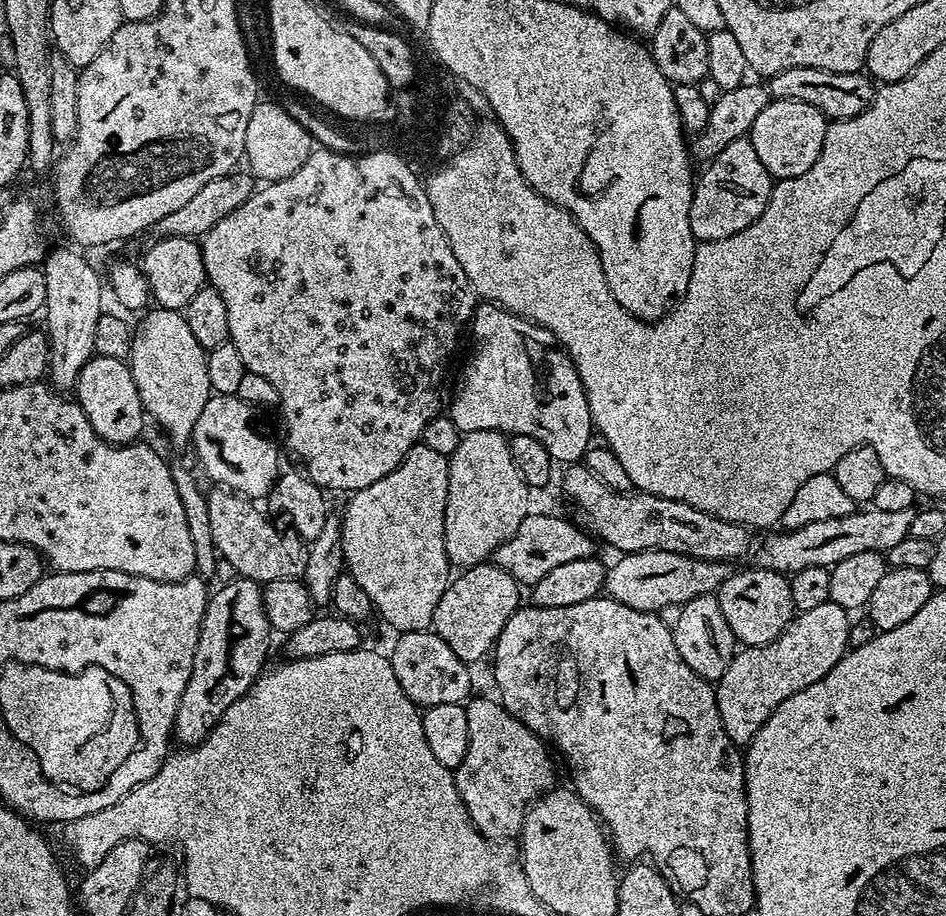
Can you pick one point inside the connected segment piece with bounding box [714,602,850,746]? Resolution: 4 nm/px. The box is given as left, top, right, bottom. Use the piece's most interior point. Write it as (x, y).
(759, 678)

